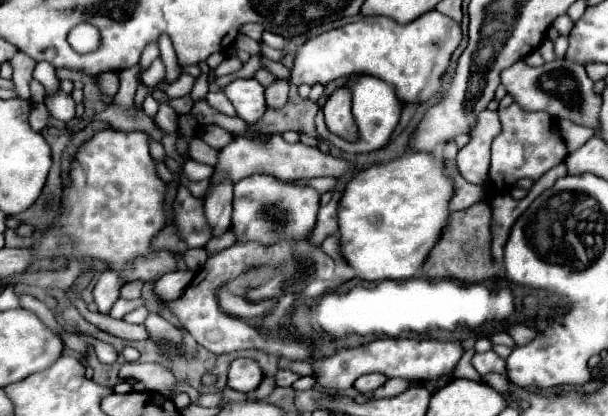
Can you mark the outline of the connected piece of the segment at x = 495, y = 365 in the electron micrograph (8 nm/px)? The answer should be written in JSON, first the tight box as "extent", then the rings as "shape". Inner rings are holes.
{"extent":[472,350,506,376],"shape":[[[492,350],[490,352],[484,352],[484,354],[474,354],[472,366],[480,372],[480,376],[484,376],[488,372],[506,374],[506,362],[498,354],[494,354]]]}

